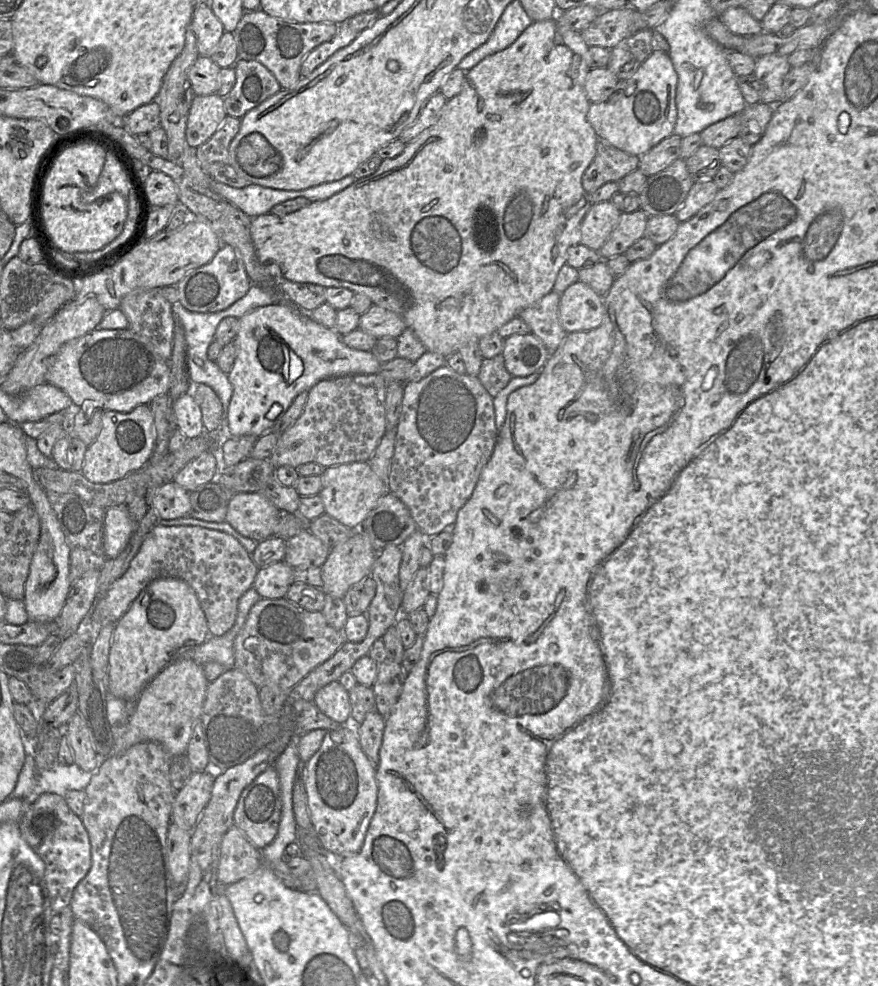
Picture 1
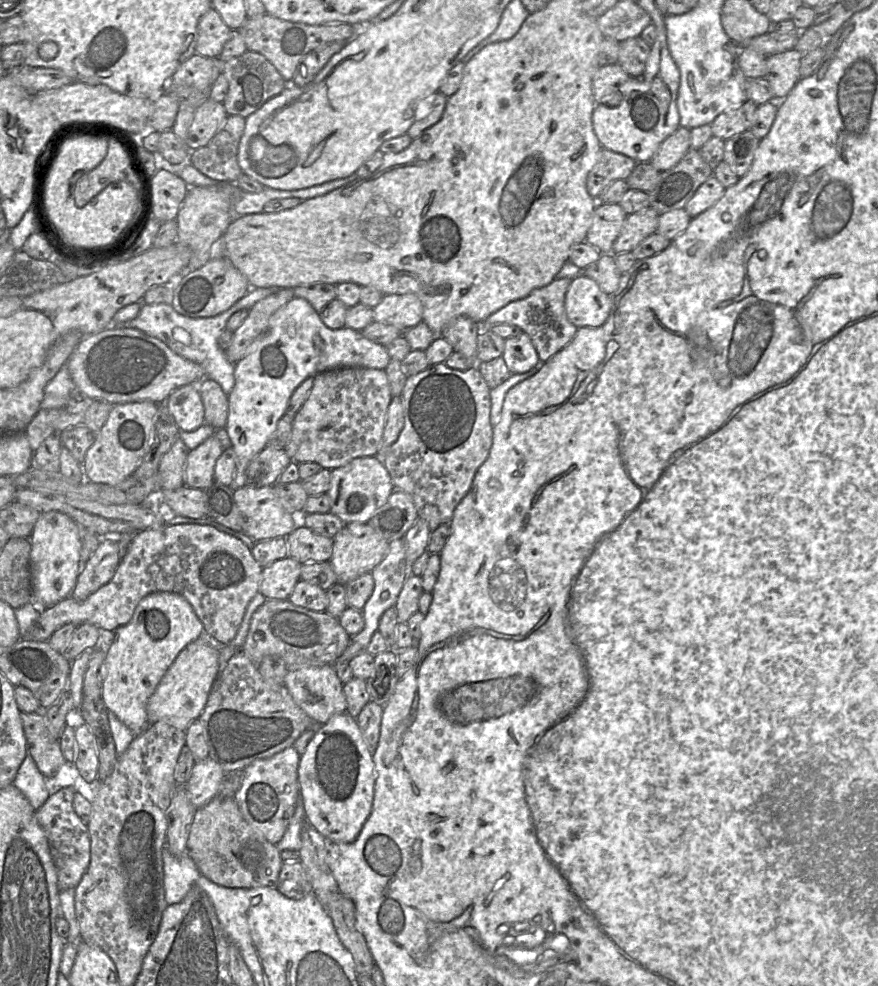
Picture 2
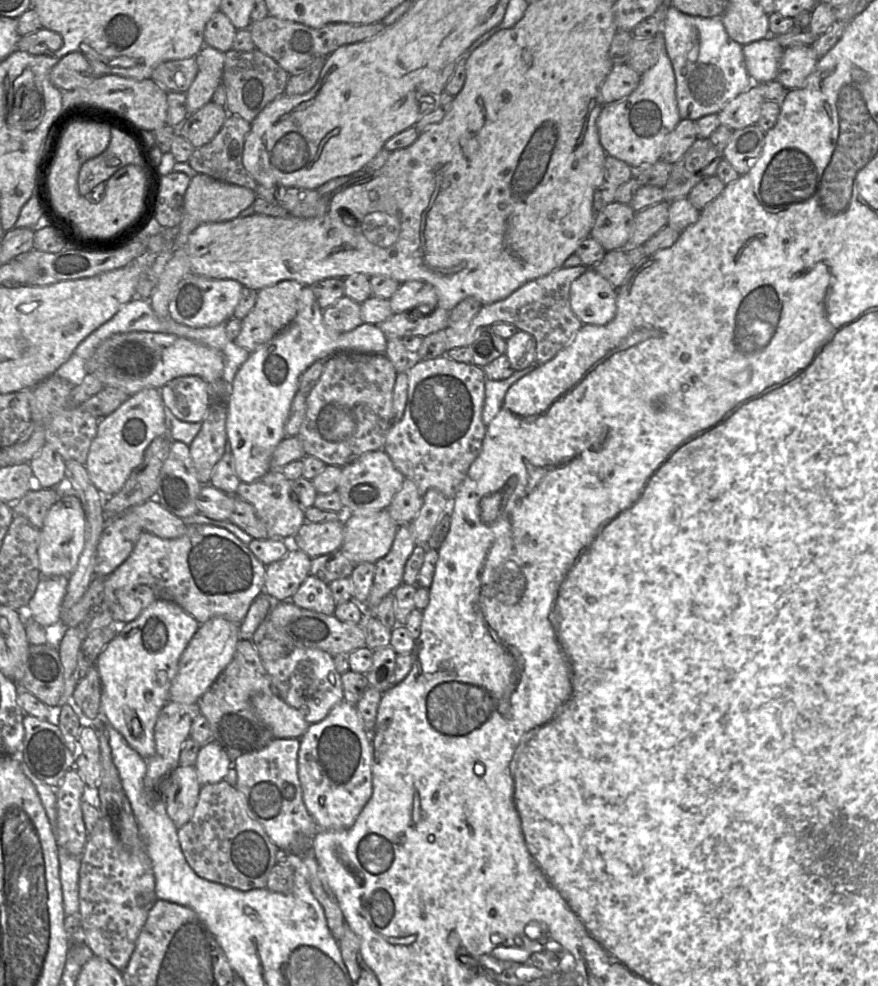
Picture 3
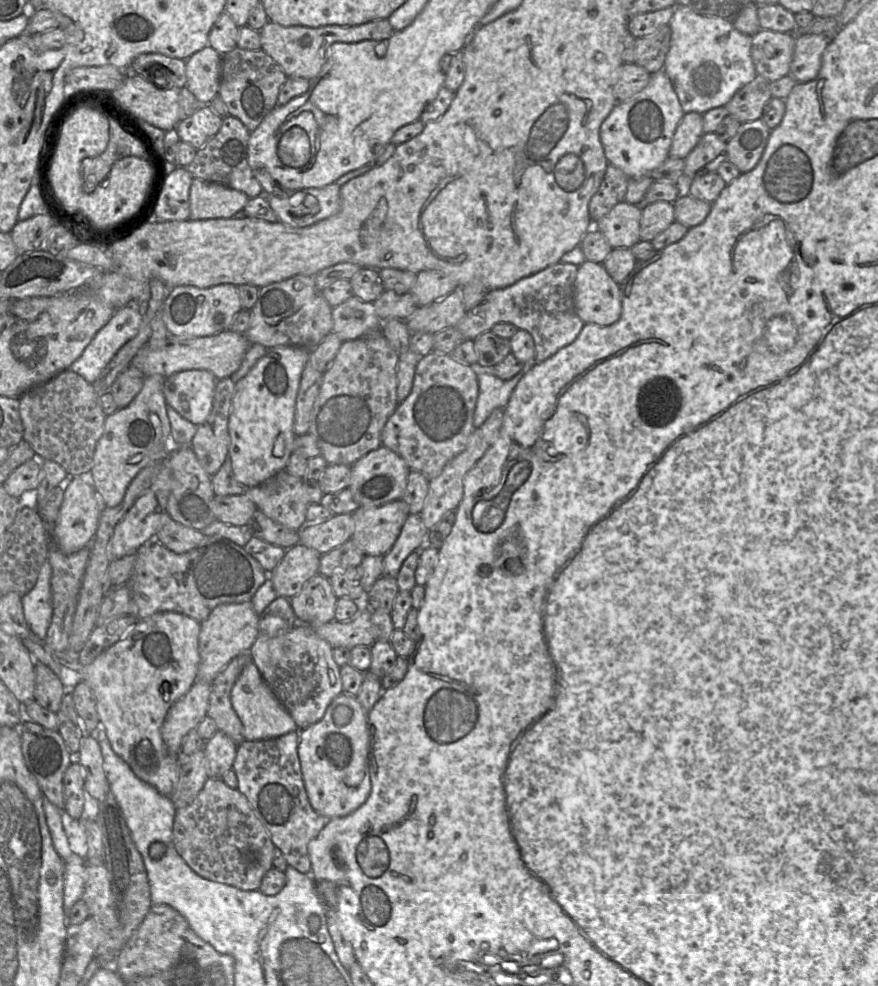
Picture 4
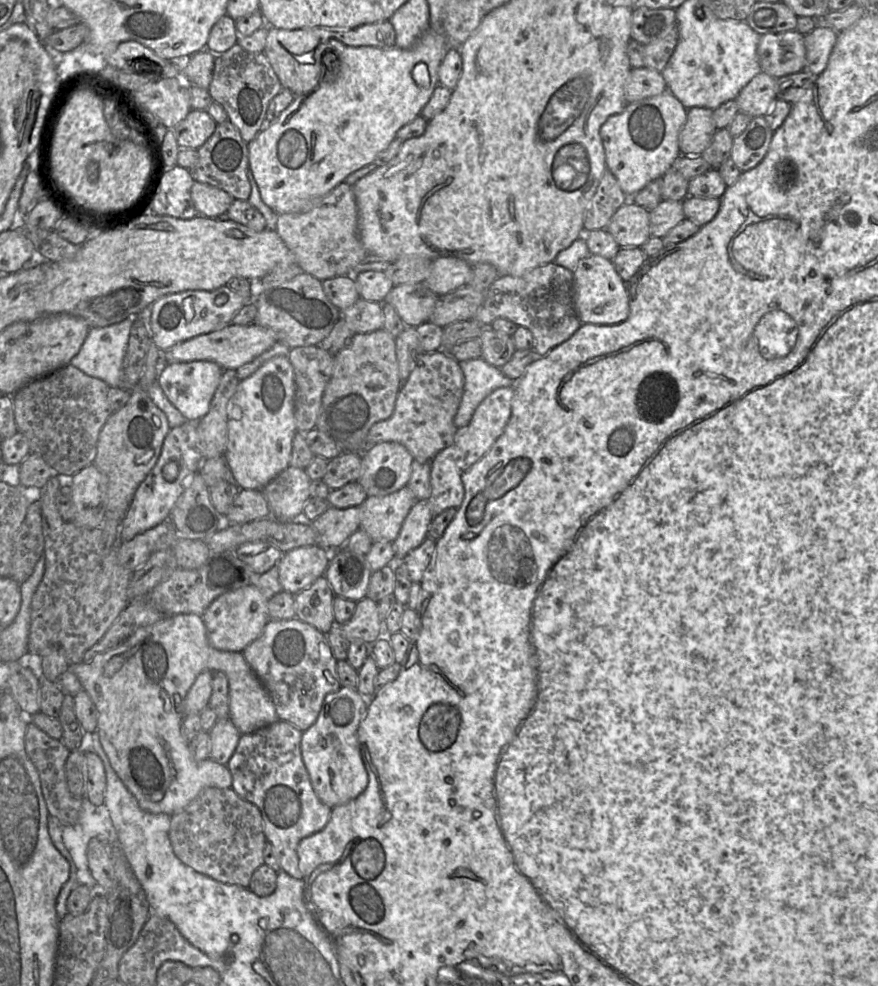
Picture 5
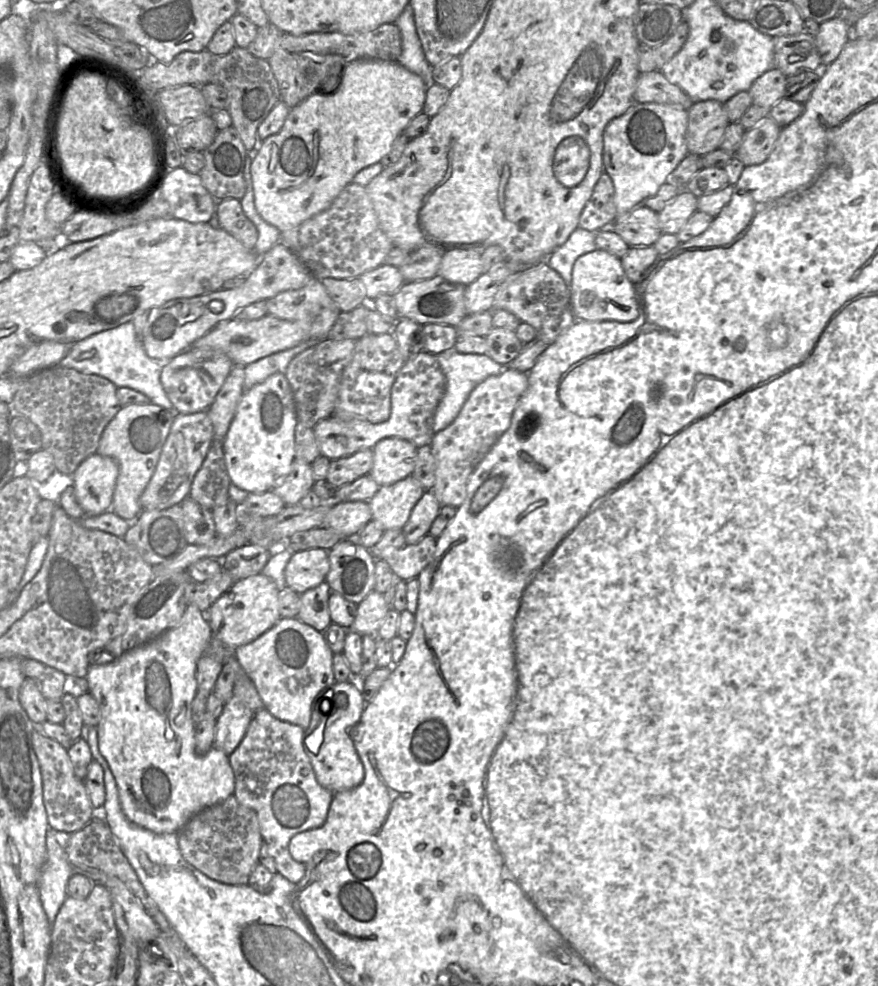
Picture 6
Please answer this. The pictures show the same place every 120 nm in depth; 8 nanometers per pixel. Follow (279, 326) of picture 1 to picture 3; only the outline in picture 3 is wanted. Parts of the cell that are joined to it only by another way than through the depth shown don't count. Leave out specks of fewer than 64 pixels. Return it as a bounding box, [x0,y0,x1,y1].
[226,286,387,483]

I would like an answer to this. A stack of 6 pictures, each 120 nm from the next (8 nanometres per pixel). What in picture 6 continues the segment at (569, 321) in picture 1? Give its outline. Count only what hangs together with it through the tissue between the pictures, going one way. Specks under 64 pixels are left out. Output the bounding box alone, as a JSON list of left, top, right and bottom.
[569,248,639,322]

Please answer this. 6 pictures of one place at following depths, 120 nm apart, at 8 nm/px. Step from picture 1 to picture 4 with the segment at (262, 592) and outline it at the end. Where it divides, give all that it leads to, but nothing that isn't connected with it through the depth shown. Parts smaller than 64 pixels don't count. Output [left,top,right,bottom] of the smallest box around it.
[268,543,320,599]

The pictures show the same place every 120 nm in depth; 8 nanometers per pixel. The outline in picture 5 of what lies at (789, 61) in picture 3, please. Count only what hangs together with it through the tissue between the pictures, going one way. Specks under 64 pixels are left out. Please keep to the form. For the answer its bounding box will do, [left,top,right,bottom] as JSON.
[802,24,838,76]

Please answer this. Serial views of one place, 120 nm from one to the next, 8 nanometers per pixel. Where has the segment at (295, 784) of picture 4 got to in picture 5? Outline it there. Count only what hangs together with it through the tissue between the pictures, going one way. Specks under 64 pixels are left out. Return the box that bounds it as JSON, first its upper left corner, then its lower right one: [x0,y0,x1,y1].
[227,720,331,879]

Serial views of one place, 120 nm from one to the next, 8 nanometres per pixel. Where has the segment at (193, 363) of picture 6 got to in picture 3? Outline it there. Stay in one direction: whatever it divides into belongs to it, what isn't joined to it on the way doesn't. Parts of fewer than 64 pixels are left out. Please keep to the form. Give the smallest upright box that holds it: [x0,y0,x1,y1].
[160,376,212,423]

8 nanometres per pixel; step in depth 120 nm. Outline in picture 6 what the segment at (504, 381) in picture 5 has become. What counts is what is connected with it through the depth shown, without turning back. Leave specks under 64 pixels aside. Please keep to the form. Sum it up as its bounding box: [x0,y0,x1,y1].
[432,350,507,434]

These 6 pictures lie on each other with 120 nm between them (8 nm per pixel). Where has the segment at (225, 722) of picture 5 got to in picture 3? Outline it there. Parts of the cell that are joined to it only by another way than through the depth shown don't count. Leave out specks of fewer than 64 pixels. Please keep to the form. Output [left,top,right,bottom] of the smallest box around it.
[195,740,231,786]

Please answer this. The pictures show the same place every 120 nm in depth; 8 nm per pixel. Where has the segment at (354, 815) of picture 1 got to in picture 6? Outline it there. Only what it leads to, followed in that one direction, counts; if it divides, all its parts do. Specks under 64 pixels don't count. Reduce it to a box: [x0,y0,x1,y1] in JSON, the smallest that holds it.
[303,680,366,793]

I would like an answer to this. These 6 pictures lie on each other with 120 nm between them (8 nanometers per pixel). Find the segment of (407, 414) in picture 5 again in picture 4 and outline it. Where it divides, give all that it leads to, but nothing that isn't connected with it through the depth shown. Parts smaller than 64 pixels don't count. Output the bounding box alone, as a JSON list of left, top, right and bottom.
[381,351,478,481]

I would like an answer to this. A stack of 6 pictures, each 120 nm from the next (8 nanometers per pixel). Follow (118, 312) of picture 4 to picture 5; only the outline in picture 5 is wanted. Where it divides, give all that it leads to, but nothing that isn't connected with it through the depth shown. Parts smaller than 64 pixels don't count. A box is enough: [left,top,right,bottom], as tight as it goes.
[70,318,133,387]

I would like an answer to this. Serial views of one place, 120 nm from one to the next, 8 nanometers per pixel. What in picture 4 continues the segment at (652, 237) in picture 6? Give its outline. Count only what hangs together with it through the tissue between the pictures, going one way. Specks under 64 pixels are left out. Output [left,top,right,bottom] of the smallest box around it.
[593,201,642,248]

